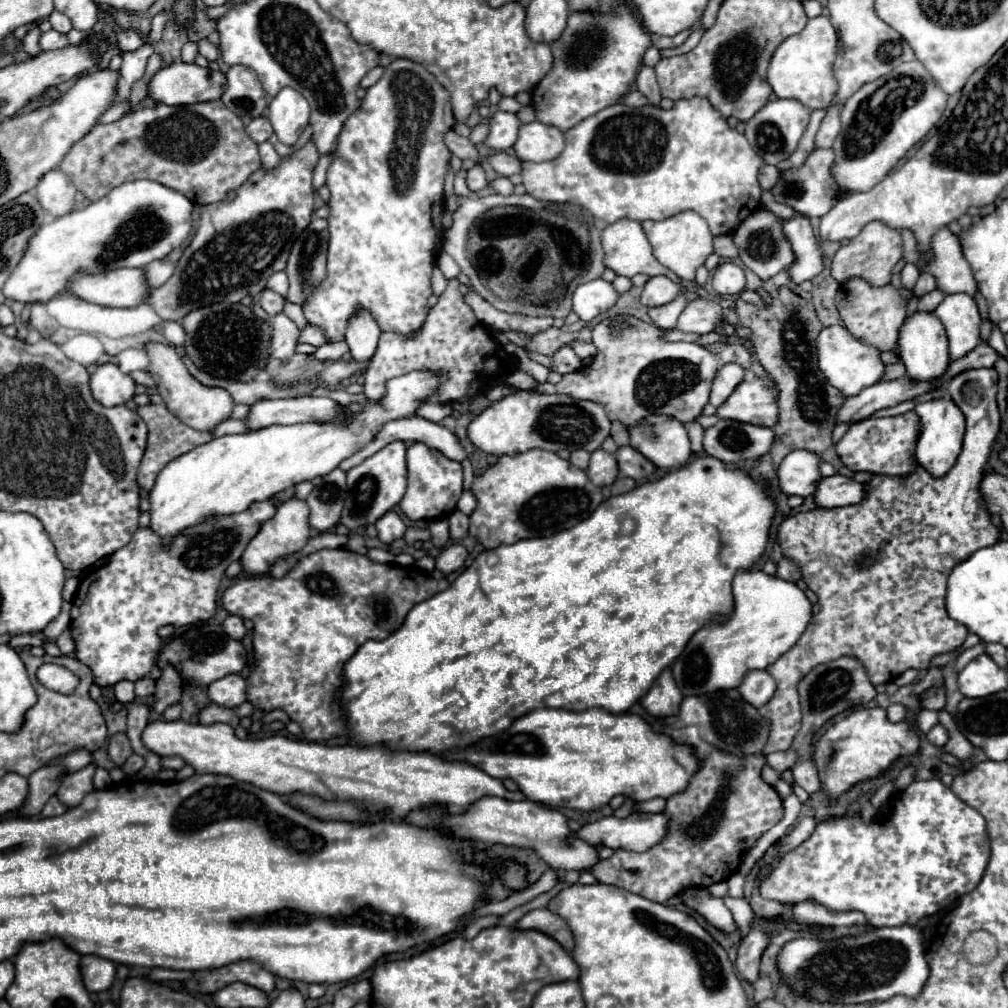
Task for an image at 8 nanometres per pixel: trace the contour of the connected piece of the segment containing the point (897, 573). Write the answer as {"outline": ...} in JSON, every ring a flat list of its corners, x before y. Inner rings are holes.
{"outline":[[971,368,953,376,945,384,949,396,967,420,963,452,945,478,933,478,921,466,907,478,877,474,873,480,865,482,865,498,859,504,833,510,815,508,795,514,779,526,781,550,787,558,801,566,803,580,817,594,821,610,811,618,811,624,801,634,799,642,767,668,777,682,777,692,765,706,759,708,759,712,771,720,771,734,763,748,763,755,784,751,791,746,793,736,801,728,797,684,813,670,813,666,851,654,867,666,867,674,871,674,871,682,877,686,883,682,893,682,909,668,927,670,933,656,955,652,965,642,965,636,969,634,967,628,947,616,945,584,955,564,969,558,975,550,999,542,999,528,991,524,991,516,981,494,985,466,1001,422,997,408,997,382,999,374,995,368]]}

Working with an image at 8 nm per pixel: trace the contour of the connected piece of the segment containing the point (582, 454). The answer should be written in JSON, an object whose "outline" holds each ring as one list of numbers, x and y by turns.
{"outline":[[575,450,575,452,571,452,571,458,569,458,569,462,573,464,573,466,579,466,581,470,585,470,587,466,589,466,589,452,587,450]]}

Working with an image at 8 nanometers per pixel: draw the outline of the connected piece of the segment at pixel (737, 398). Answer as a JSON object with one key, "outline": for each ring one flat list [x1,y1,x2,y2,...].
{"outline":[[751,378,741,382,727,402,717,408,717,416,723,420,773,428,779,418,773,380,765,382,761,378]]}

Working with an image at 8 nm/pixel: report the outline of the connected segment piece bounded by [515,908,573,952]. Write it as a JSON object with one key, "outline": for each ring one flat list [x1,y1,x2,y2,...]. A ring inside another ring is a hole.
{"outline":[[533,910,529,914,525,914,517,924,515,928,521,928,521,930,537,930,537,932,543,932,547,936,551,936,553,940,557,940,567,952,573,950,573,938,571,938,571,932,569,928,565,926,565,922,557,916,557,914,551,914,549,910]]}

